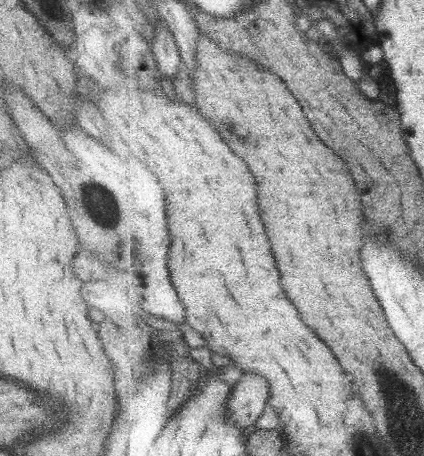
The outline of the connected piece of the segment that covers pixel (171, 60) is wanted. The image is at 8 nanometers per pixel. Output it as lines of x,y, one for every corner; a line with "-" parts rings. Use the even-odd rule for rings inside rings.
161,22
159,29
155,28
152,48
156,54
158,69
162,72
164,79
171,82
175,81
184,62
175,37
169,31
169,26
167,26
166,22

